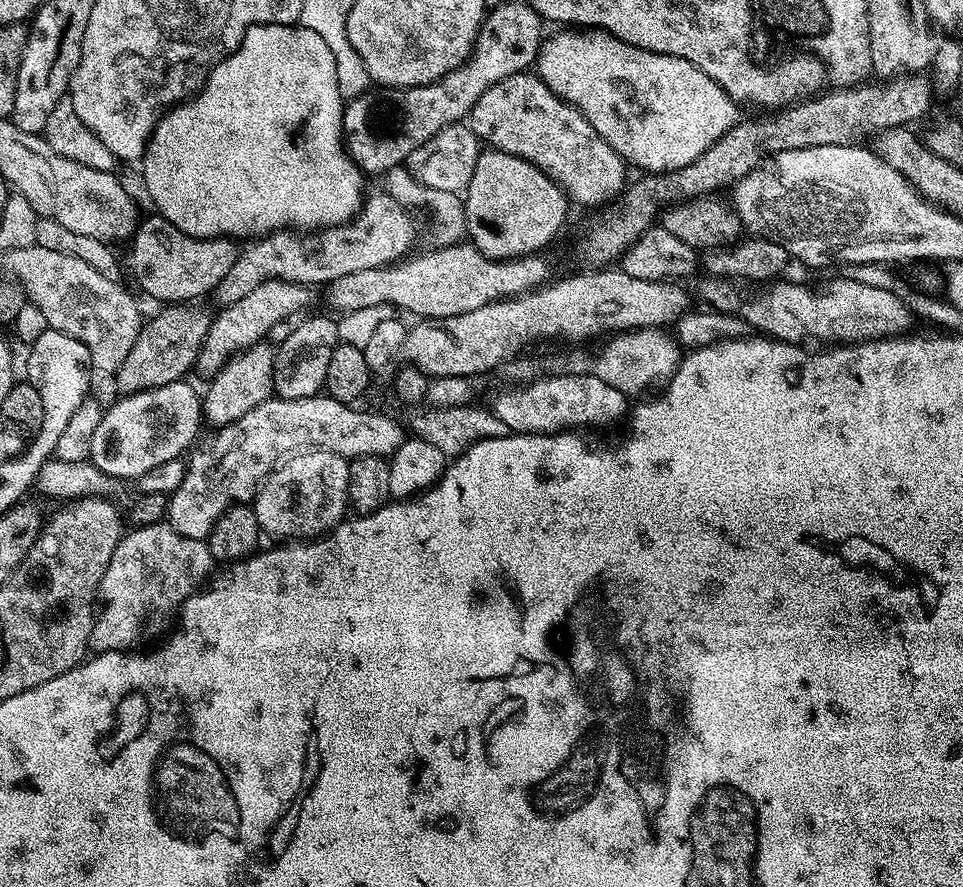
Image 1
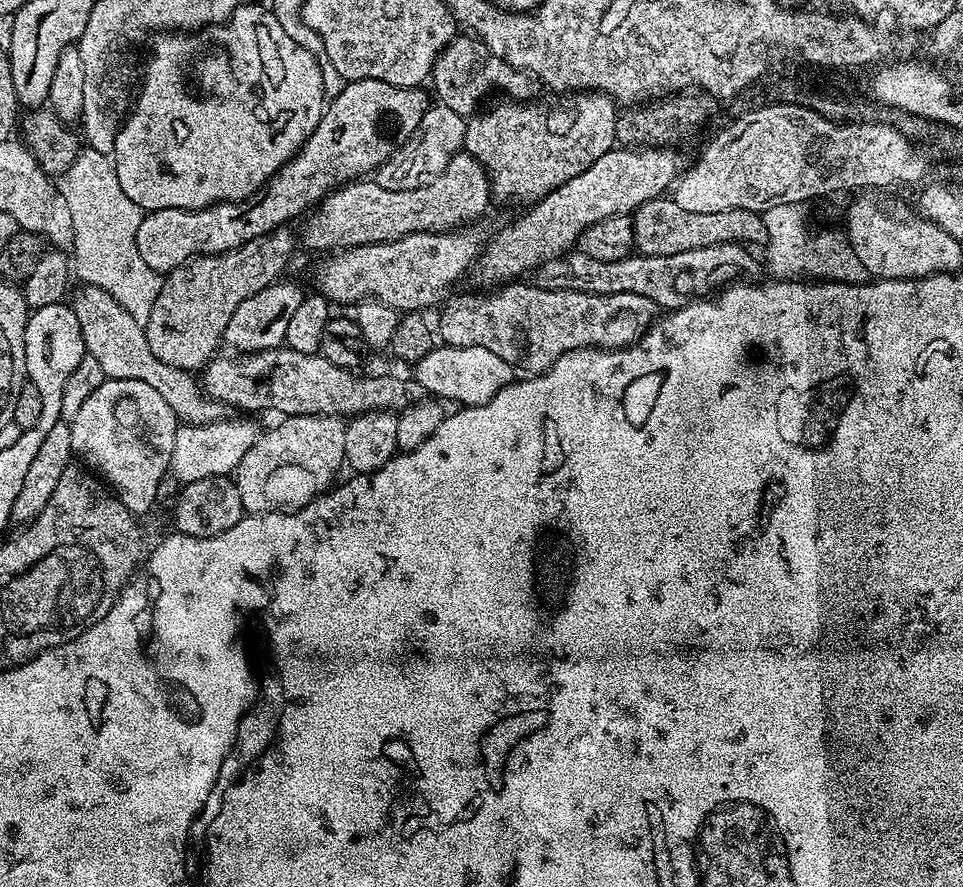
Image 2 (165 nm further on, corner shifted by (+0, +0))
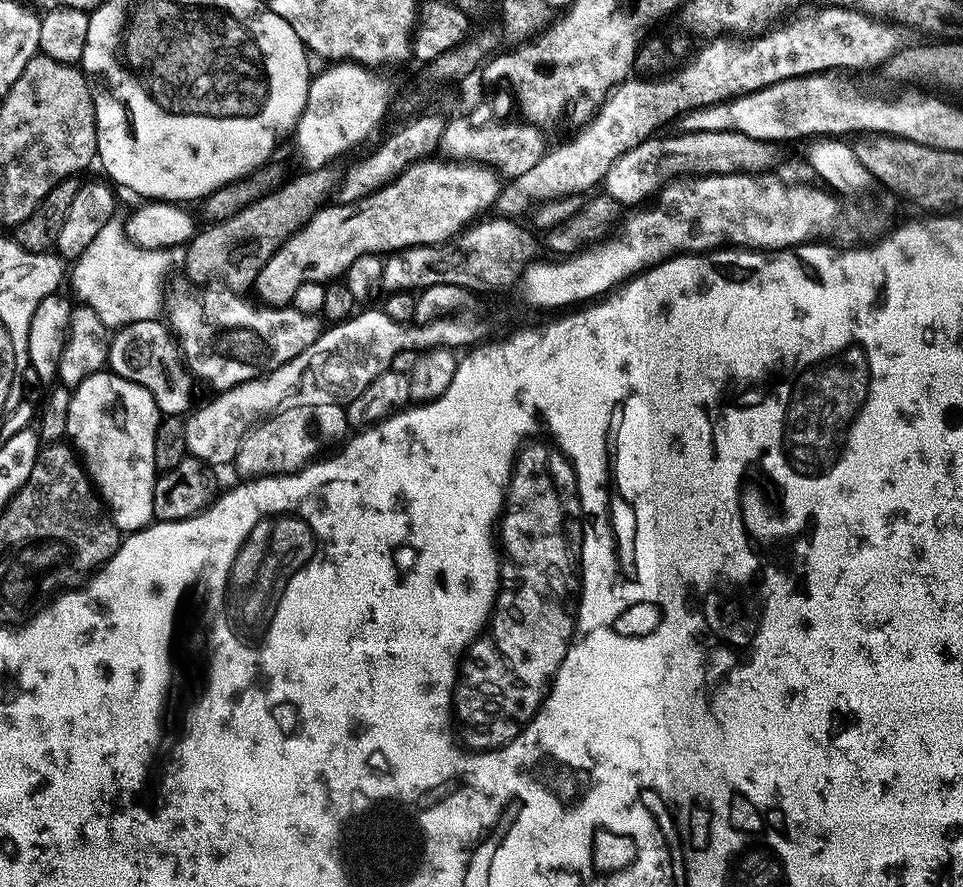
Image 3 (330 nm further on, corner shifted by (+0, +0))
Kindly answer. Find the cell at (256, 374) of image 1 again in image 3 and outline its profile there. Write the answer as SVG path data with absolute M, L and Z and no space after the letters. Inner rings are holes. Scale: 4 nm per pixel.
M425 158L411 164L397 180L391 180L386 186L358 202L332 202L319 208L310 218L310 222L303 224L272 255L270 262L262 266L254 285L254 292L260 295L259 303L264 306L291 305L298 286L306 282L324 284L335 281L343 277L354 258L362 258L362 254L391 254L419 244L442 244L445 240L453 239L461 228L474 218L471 216L495 205L497 197L500 196L502 180L493 169L479 162L449 162L444 158L436 159Z

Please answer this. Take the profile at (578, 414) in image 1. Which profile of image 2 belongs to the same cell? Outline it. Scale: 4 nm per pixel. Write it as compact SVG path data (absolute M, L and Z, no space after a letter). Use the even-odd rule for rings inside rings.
M435 346L420 361L414 364L414 379L424 387L429 397L441 401L453 400L456 406L485 404L498 394L506 385L513 383L514 369L498 354L486 350L483 346Z

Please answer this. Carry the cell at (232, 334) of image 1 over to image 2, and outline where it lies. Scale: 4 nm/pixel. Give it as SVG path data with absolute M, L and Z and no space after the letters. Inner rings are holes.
M464 226L459 230L447 232L415 232L406 234L397 240L387 240L377 244L363 244L357 248L345 248L329 255L328 260L316 272L315 291L333 305L349 304L355 306L362 300L375 298L396 309L397 313L423 313L426 308L432 308L440 299L443 301L449 295L448 287L475 265L486 244L486 236L476 229L476 226Z

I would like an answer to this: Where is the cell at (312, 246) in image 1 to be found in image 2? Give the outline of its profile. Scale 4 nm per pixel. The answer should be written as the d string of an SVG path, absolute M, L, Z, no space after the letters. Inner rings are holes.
M461 154L452 159L442 175L414 190L382 190L372 178L361 178L337 188L303 221L302 244L328 254L333 250L397 240L415 232L456 230L476 222L492 199L488 169L472 156Z

